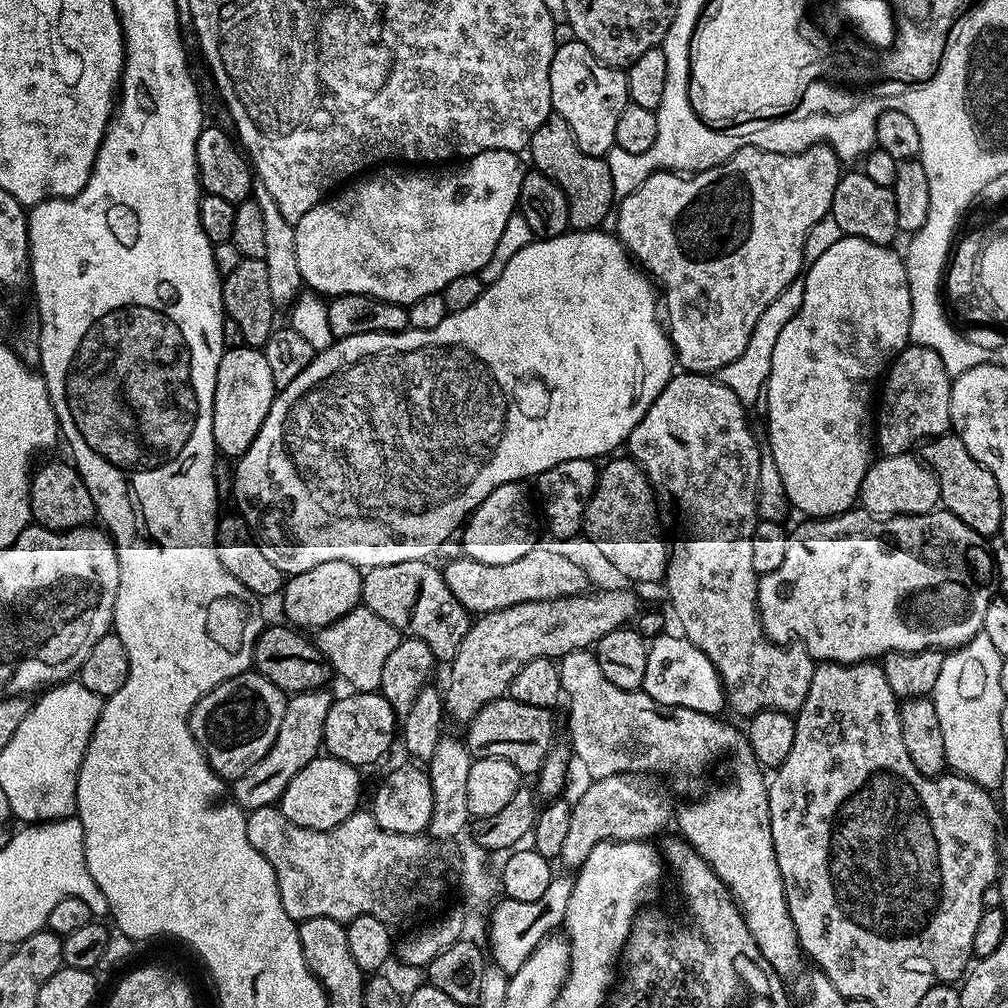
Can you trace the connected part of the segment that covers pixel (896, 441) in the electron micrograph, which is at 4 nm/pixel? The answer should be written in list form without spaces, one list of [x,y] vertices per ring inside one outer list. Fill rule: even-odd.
[[[909,343],[888,366],[874,412],[874,444],[883,455],[903,456],[912,447],[923,445],[935,436],[949,435],[950,390],[953,377],[949,376],[942,358],[928,346]]]

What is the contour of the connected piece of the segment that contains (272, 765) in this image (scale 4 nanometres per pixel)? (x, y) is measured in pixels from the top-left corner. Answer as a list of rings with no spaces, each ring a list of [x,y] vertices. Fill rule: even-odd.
[[[315,688],[309,692],[297,692],[287,697],[286,714],[282,714],[282,726],[278,726],[278,738],[274,738],[274,746],[246,774],[231,781],[230,796],[235,803],[245,810],[253,808],[271,808],[279,801],[281,794],[290,786],[294,774],[306,766],[306,762],[321,755],[324,743],[324,723],[326,714],[330,714],[333,693],[324,688]]]

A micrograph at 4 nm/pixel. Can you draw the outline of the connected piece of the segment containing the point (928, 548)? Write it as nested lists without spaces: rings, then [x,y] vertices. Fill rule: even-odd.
[[[856,506],[849,511],[840,513],[839,516],[808,518],[803,522],[805,524],[798,525],[796,529],[793,527],[788,533],[790,547],[786,549],[786,559],[783,560],[782,566],[778,566],[778,570],[770,570],[765,576],[759,577],[756,585],[756,608],[760,611],[760,625],[763,626],[764,632],[771,638],[772,643],[788,646],[795,642],[799,647],[802,647],[809,652],[813,660],[817,662],[827,662],[830,664],[859,664],[861,662],[875,661],[877,658],[882,658],[888,652],[925,652],[931,648],[937,650],[961,648],[966,642],[970,642],[970,638],[974,638],[983,629],[984,619],[986,618],[986,606],[994,599],[994,561],[985,537],[978,535],[974,530],[970,530],[970,526],[966,526],[966,522],[962,522],[962,518],[950,514],[947,510],[937,510],[934,512],[927,512],[926,514],[914,514],[913,516],[885,516],[881,518],[872,515],[871,512],[865,512],[863,507]]]

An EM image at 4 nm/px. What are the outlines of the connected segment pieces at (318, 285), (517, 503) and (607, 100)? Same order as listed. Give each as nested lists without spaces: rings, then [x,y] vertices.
[[[486,150],[477,156],[467,157],[455,166],[436,166],[433,172],[423,172],[420,166],[380,166],[359,178],[353,179],[347,186],[341,187],[335,194],[329,195],[320,201],[302,218],[296,226],[296,241],[298,242],[298,270],[302,270],[305,285],[317,294],[325,297],[341,296],[342,294],[362,294],[373,296],[386,302],[403,304],[405,306],[418,302],[426,294],[443,292],[446,282],[459,276],[478,274],[486,262],[490,262],[490,254],[494,254],[494,246],[498,246],[498,238],[502,238],[502,230],[506,230],[506,222],[518,208],[518,190],[522,186],[525,174],[520,164],[521,157],[514,152],[506,150]]]
[[[520,482],[498,486],[498,490],[491,492],[491,494],[474,509],[462,528],[462,536],[464,532],[463,555],[467,557],[467,559],[486,562],[490,566],[506,566],[506,562],[514,562],[518,558],[522,558],[522,554],[526,554],[534,547],[537,543],[536,524],[532,521],[534,500],[530,492],[530,497],[528,497],[528,492],[524,487],[525,485]]]
[[[568,38],[552,55],[550,98],[553,113],[566,118],[566,126],[570,126],[574,142],[578,142],[582,154],[607,157],[616,148],[614,129],[622,110],[630,103],[628,78],[621,69],[601,62],[581,40]]]

